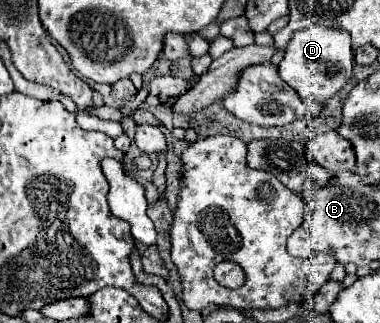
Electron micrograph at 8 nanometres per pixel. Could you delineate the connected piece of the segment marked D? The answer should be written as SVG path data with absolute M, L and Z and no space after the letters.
M308 26L300 32L294 32L284 60L278 66L280 78L290 84L304 100L324 102L338 94L350 80L354 66L354 50L350 42L350 34L336 28L324 26Z

